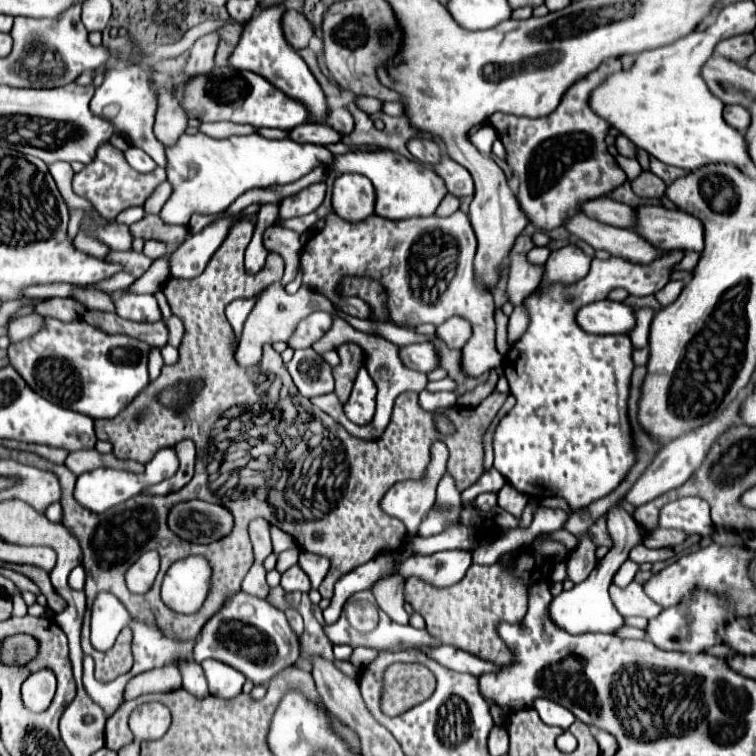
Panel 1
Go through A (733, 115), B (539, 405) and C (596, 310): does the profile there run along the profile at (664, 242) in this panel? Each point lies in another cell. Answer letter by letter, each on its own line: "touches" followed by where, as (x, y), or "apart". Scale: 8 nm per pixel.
A: apart
B: touches (674, 249)
C: apart

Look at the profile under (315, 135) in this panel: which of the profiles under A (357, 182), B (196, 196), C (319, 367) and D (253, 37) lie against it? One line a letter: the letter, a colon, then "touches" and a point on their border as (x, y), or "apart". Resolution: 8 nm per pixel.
A: apart
B: touches (306, 142)
C: apart
D: touches (317, 122)

